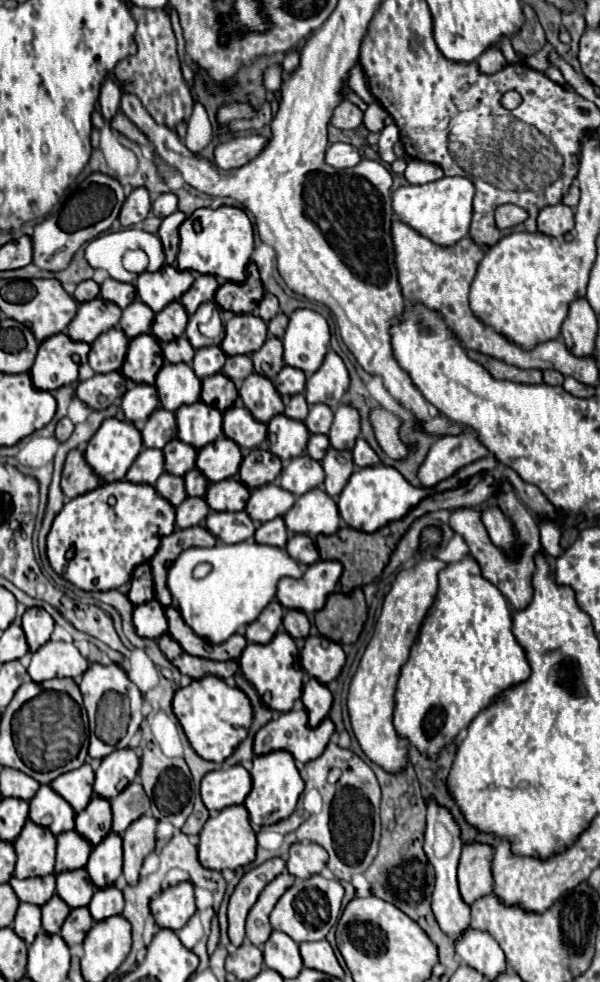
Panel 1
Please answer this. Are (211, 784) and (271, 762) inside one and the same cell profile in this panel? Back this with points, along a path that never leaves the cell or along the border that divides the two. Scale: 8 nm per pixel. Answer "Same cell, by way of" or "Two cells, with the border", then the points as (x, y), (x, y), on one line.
Two cells, with the border (243, 804), (243, 802), (246, 800), (246, 797), (248, 796), (248, 793), (250, 793), (252, 788), (252, 780), (249, 770)

